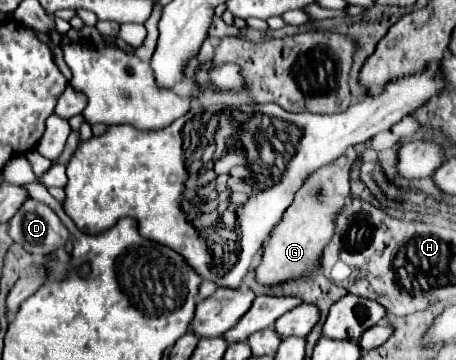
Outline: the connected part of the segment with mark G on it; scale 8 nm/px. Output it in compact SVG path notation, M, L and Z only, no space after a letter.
M325 165L309 179L305 185L299 189L295 195L295 201L291 207L285 211L281 223L275 227L271 241L267 243L263 251L263 261L257 267L257 281L263 285L273 285L281 283L287 279L301 277L305 273L311 273L325 249L325 245L333 237L333 215L339 213L349 197L349 169L351 165L337 167L337 165Z

